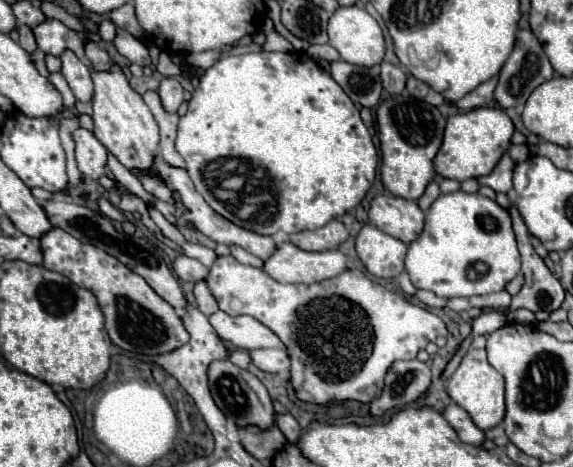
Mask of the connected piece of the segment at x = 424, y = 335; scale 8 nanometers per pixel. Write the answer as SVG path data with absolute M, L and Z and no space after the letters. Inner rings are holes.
M220 256L210 268L206 284L218 300L222 312L230 316L254 316L286 344L292 358L290 382L296 396L304 402L326 404L330 400L346 398L372 402L380 396L386 370L394 360L412 360L418 350L426 348L428 342L434 342L438 334L446 336L446 326L436 314L410 304L402 296L364 276L360 270L346 270L336 278L316 284L280 284L264 270L240 264L234 256Z

